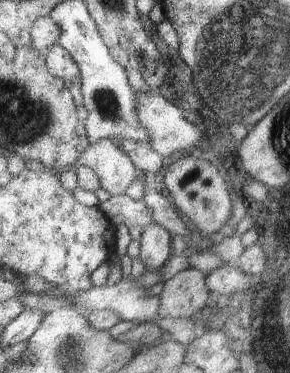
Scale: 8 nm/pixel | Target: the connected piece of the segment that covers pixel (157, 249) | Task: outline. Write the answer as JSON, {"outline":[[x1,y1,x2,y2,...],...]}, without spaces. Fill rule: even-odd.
{"outline":[[154,221,144,228,140,240,140,258,148,270,159,270,173,255,171,232]]}

